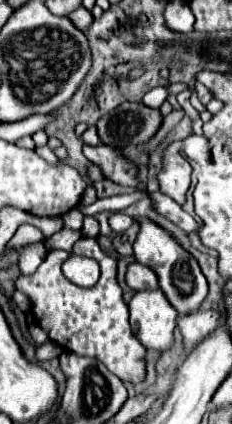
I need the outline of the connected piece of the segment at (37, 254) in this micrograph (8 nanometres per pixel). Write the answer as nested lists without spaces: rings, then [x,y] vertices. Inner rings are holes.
[[[38,243],[38,245],[34,245],[34,247],[20,249],[18,253],[20,253],[20,263],[18,263],[18,267],[20,267],[22,275],[32,275],[32,273],[38,269],[38,265],[44,261],[44,257],[46,257],[46,247],[44,247],[44,243]]]

